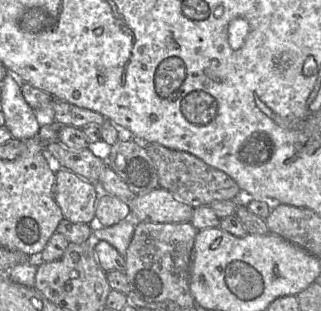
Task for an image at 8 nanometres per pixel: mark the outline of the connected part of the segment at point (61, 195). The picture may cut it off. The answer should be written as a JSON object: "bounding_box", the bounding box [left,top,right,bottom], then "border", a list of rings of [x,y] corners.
{"bounding_box":[54,167,99,224],"border":[[[56,167],[55,176],[54,198],[64,218],[87,224],[96,219],[99,187],[67,168]]]}

